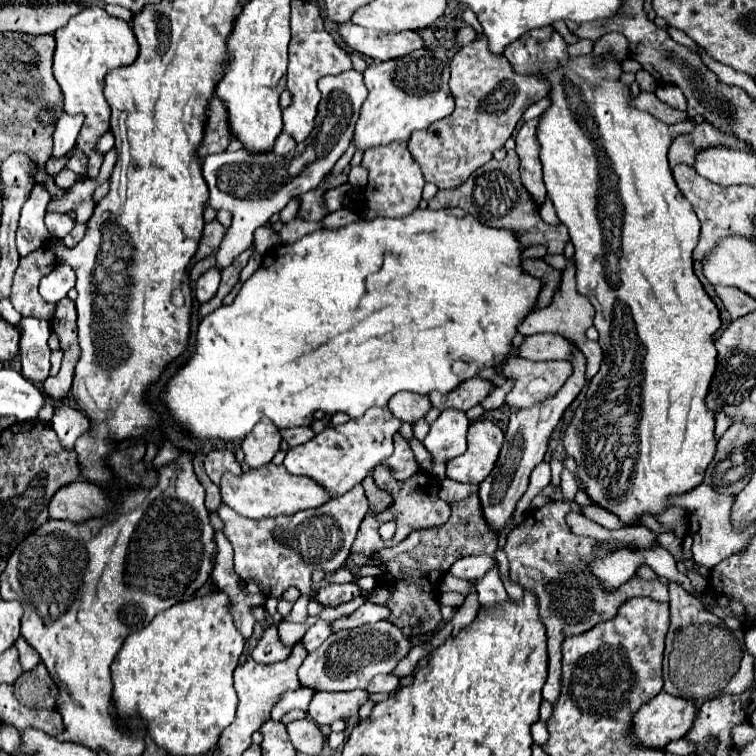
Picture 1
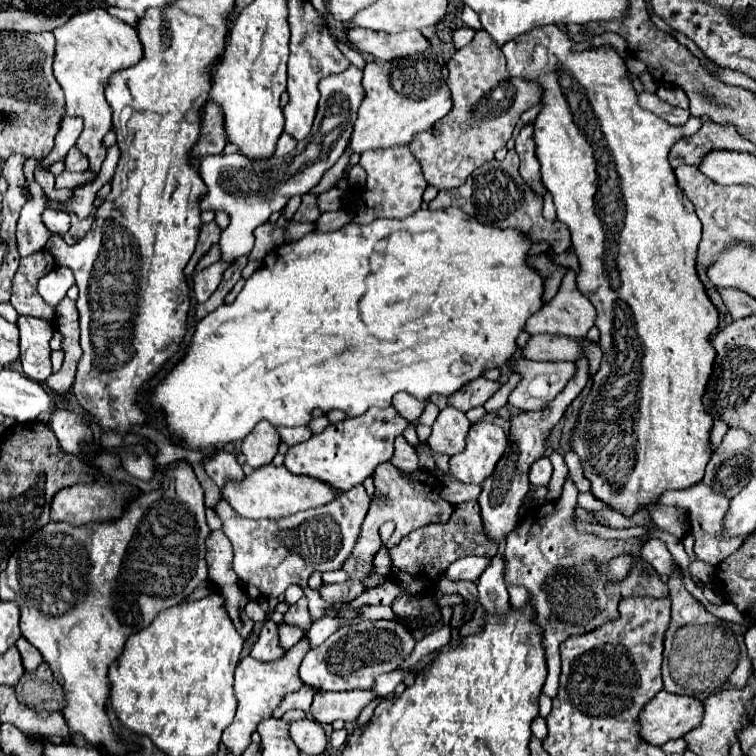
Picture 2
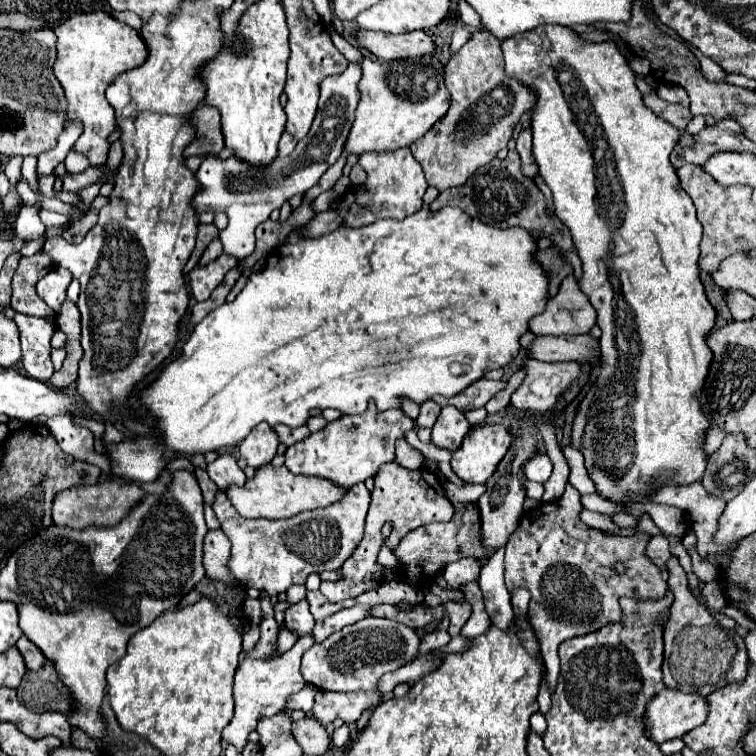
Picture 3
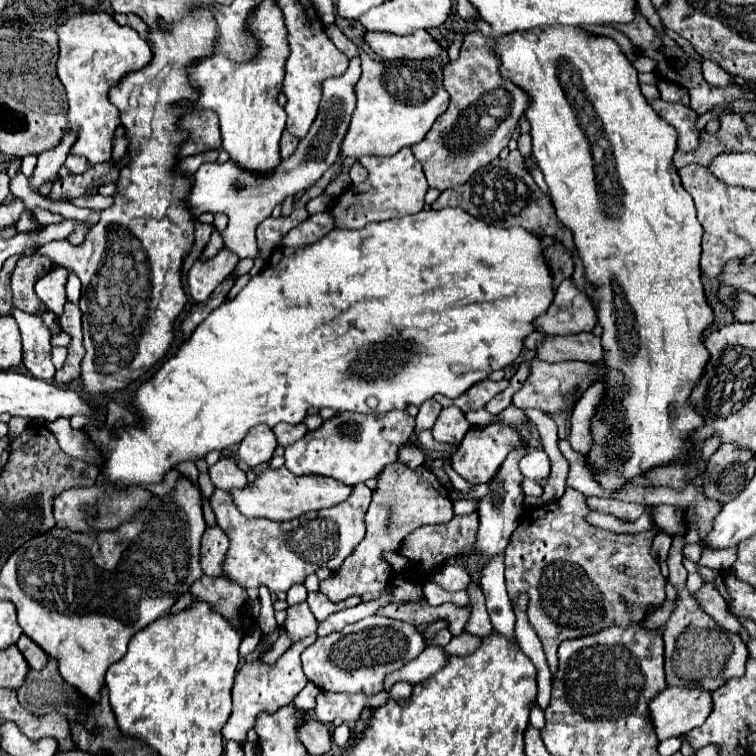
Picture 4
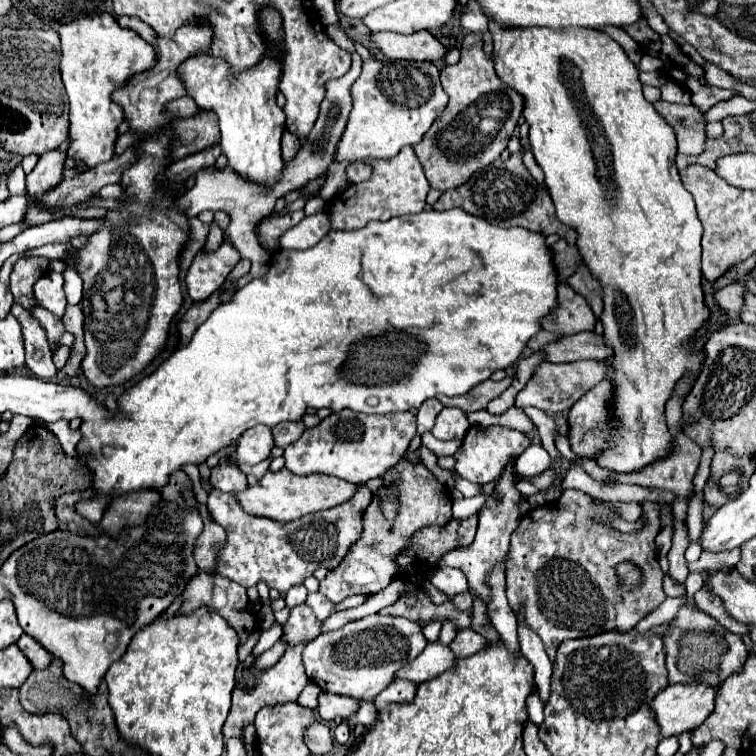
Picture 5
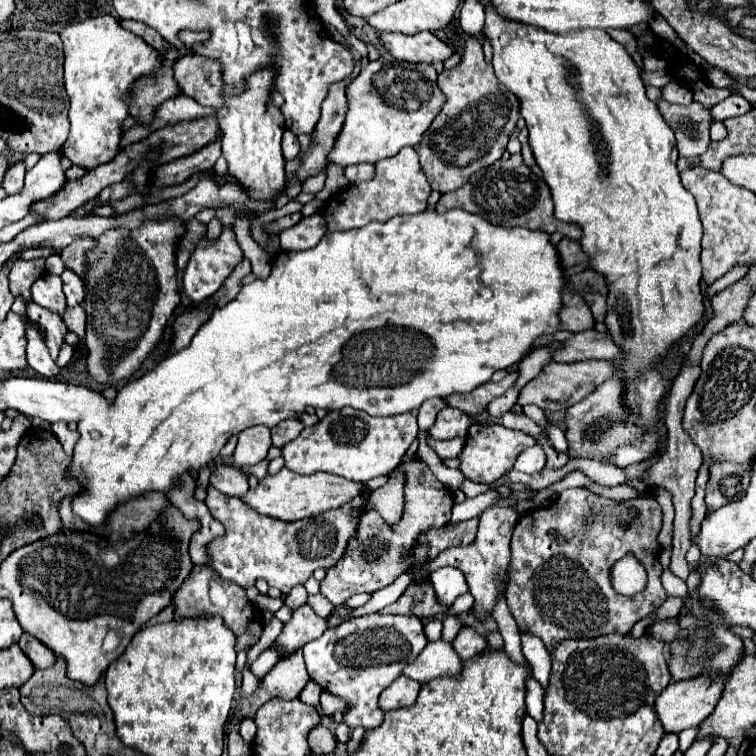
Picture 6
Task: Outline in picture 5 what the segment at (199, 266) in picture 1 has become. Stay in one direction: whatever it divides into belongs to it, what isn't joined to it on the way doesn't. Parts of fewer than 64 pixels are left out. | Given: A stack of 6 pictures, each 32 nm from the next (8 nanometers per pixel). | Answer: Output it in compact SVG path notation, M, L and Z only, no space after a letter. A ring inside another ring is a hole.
M212 222L210 224L210 234L208 234L208 242L206 242L206 246L204 246L204 250L206 252L214 252L220 244L224 242L224 236L222 236L222 230L218 228L218 224L216 222Z

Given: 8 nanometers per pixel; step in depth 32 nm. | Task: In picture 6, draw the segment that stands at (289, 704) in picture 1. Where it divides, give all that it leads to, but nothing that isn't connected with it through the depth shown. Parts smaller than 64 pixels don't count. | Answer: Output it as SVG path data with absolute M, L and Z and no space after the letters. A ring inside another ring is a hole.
M310 680L310 682L306 684L306 688L300 692L300 700L302 700L304 704L316 708L316 704L320 702L320 692L322 692L322 688L320 688L316 682Z

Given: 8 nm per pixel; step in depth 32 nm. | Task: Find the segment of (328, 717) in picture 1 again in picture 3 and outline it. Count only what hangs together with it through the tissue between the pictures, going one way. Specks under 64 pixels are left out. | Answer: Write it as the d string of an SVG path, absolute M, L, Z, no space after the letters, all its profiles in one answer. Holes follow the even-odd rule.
M318 692L312 706L312 716L320 724L330 724L336 718L350 724L360 718L362 710L380 704L380 700L380 692Z

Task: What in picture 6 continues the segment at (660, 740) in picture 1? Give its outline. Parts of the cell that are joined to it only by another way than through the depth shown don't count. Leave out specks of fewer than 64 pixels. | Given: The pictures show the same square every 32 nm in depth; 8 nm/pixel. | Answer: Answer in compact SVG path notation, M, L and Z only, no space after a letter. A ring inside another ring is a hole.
M698 676L692 680L682 680L682 682L670 682L668 688L664 692L660 692L660 696L656 698L656 714L658 720L662 722L664 734L680 734L686 728L692 726L700 726L712 712L714 706L724 690L726 678L718 678L712 680L710 676Z

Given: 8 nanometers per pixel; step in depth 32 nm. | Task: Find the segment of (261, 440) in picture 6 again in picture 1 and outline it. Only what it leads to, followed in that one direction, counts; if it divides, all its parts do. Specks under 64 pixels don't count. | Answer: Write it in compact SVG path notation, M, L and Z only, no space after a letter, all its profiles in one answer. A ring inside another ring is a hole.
M260 420L256 428L242 440L242 450L246 454L246 464L258 468L268 464L280 450L280 432L270 420Z

